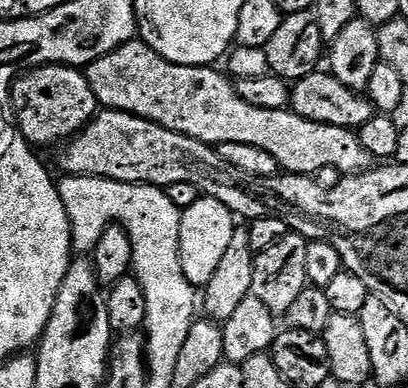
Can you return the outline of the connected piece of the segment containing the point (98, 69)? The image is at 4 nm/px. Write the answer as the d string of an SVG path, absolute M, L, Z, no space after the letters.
M135 38L103 56L97 56L95 60L86 65L84 75L94 91L94 97L103 109L127 112L133 116L151 120L168 130L176 130L176 134L196 138L211 146L232 142L254 146L264 150L264 154L273 158L279 169L286 174L310 176L314 171L324 167L334 167L340 174L353 174L367 171L371 167L372 157L359 146L357 137L351 129L312 122L308 118L300 118L286 108L260 110L260 106L251 106L249 102L244 102L244 98L240 98L237 87L216 69L217 67L214 66L197 68L196 66L173 64L160 54L156 54L156 50L143 44L141 39Z

